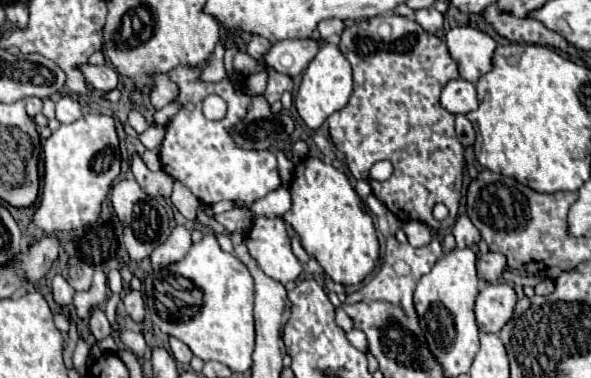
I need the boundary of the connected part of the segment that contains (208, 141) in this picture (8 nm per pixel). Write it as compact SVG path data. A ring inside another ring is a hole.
M179 66L169 74L171 80L179 84L177 100L191 104L191 108L179 110L177 116L167 124L167 134L159 152L163 170L175 180L183 182L205 204L215 204L219 200L243 200L247 206L251 206L255 200L281 186L275 154L269 150L239 150L233 144L229 130L235 122L245 118L251 96L237 92L229 78L223 78L215 84L201 82L197 78L199 72L201 68ZM209 94L217 94L227 102L227 116L219 122L207 120L201 112L201 104Z

